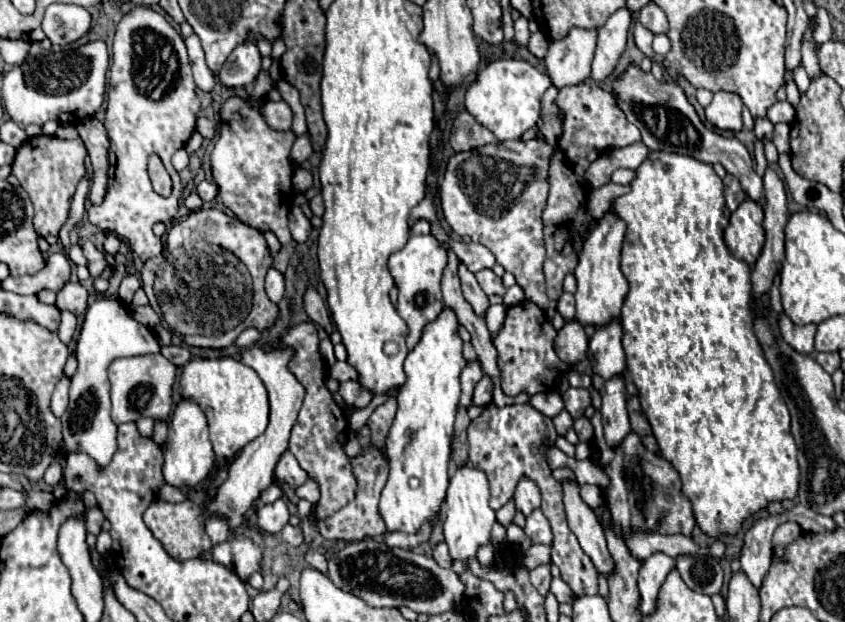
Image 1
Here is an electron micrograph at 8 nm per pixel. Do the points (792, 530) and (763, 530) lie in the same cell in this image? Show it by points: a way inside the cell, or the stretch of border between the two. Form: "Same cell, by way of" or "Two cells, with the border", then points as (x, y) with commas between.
Two cells, with the border (774, 560), (772, 549), (772, 537), (773, 534), (776, 532), (776, 529), (781, 524), (784, 523)

